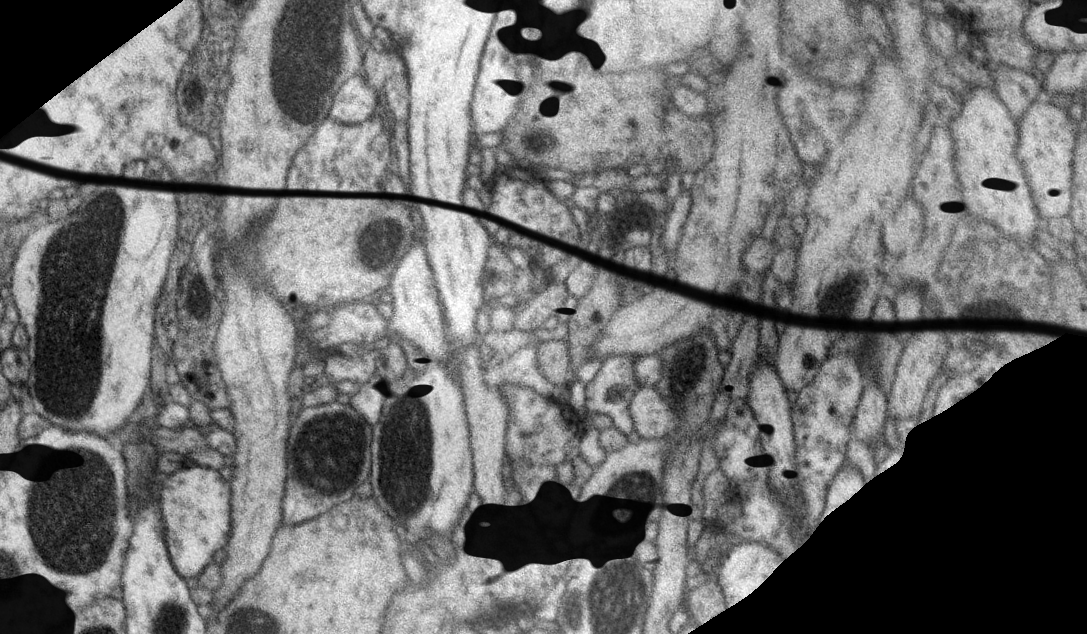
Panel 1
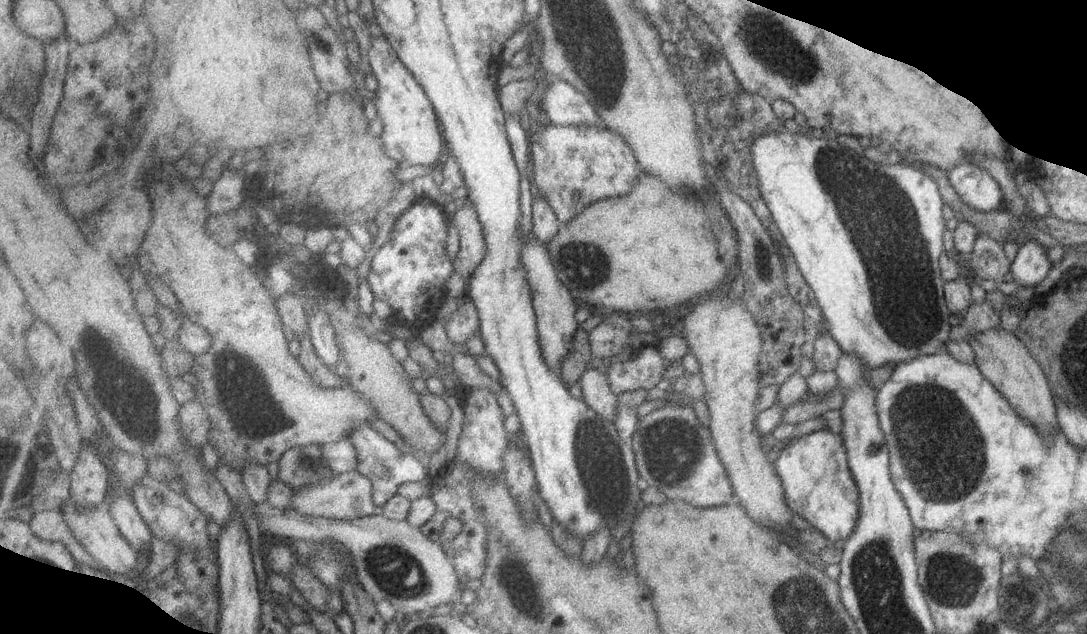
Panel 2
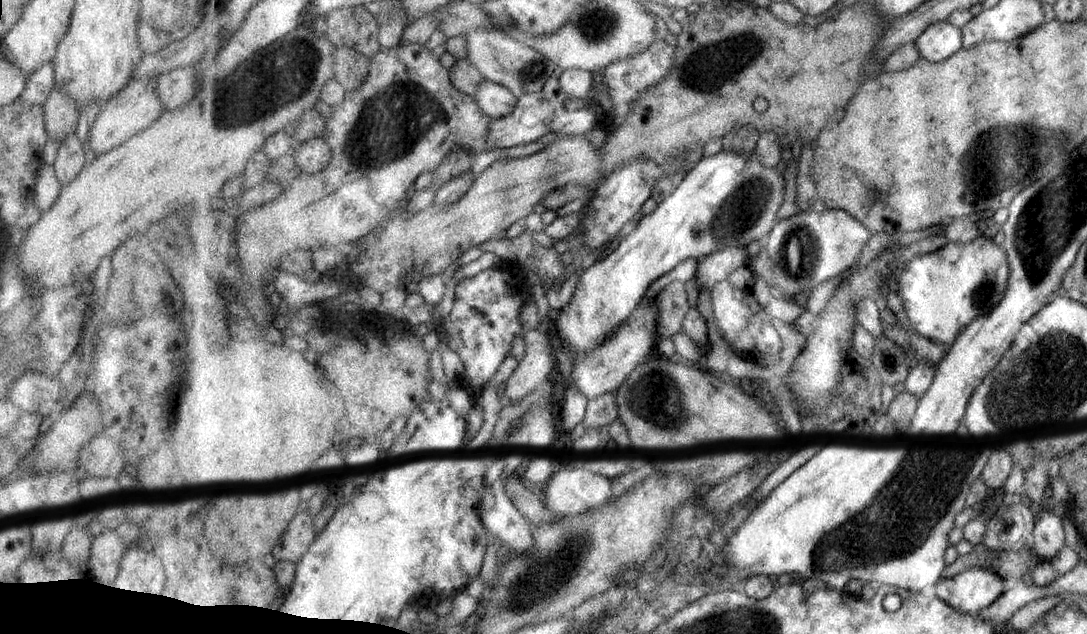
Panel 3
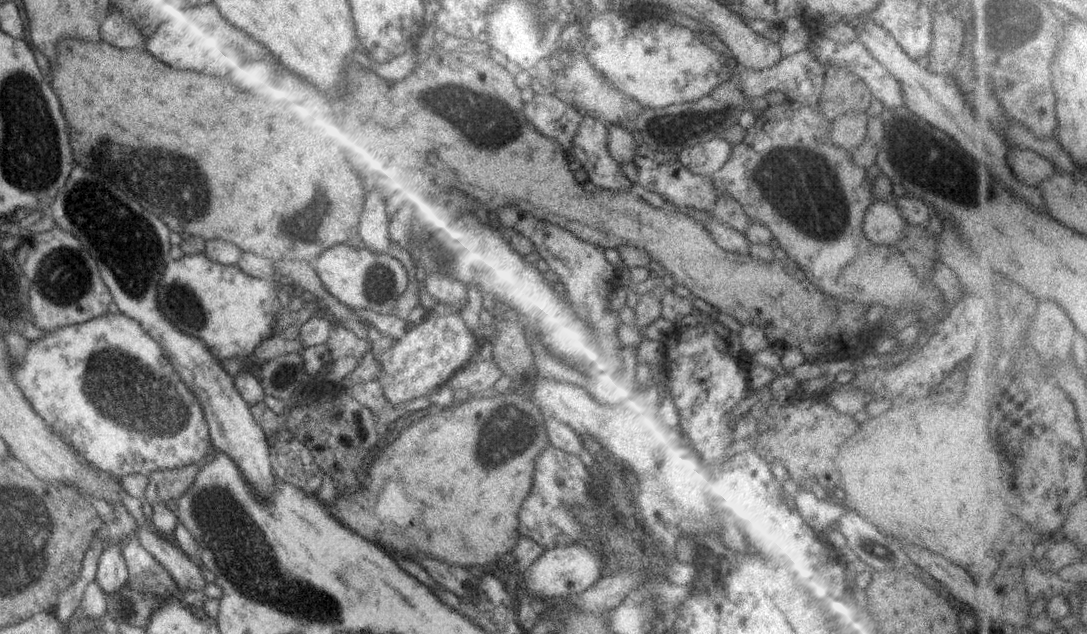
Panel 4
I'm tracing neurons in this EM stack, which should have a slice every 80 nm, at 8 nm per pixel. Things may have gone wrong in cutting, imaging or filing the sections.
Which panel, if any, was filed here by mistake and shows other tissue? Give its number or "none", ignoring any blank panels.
none

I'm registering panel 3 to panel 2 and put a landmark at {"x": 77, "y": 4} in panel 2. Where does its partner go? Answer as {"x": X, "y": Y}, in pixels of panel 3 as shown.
{"x": 79, "y": 425}

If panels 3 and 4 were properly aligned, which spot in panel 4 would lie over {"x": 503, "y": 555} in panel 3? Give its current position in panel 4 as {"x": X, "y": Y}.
{"x": 652, "y": 631}

